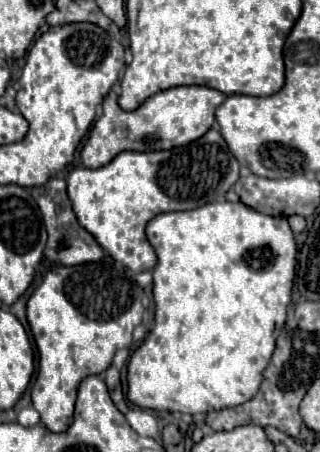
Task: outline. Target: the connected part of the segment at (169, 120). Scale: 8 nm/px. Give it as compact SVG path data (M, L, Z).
M177 86L147 98L137 110L125 112L117 104L117 94L109 92L103 100L103 112L95 120L89 138L81 148L81 162L85 168L101 168L123 150L153 152L189 144L211 128L215 110L225 98L223 92L207 86Z

